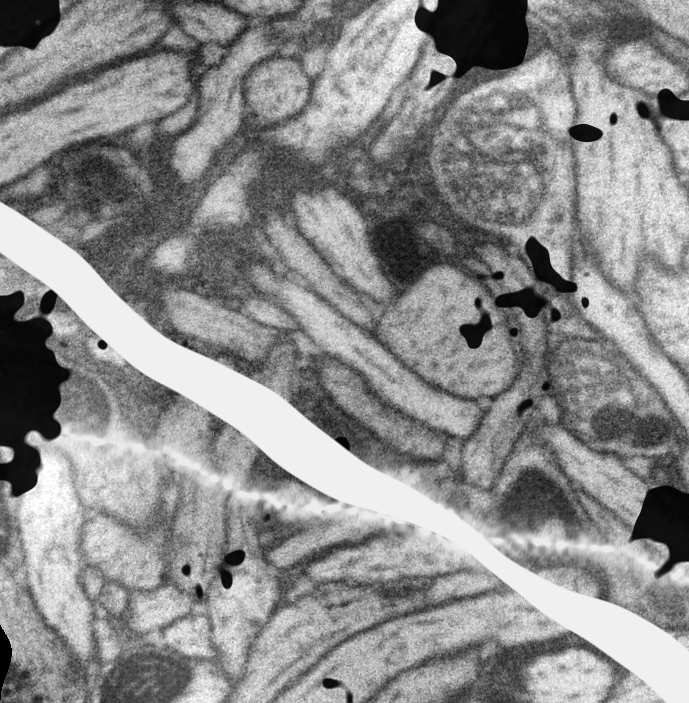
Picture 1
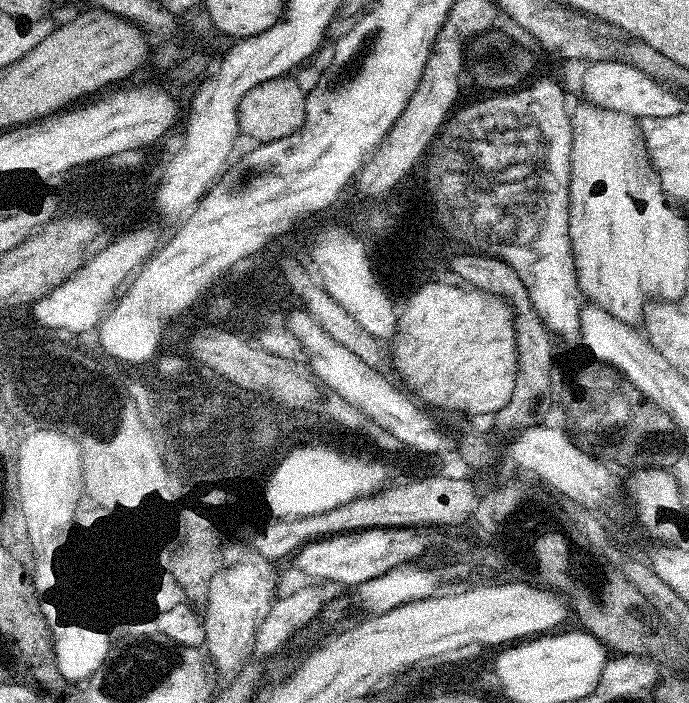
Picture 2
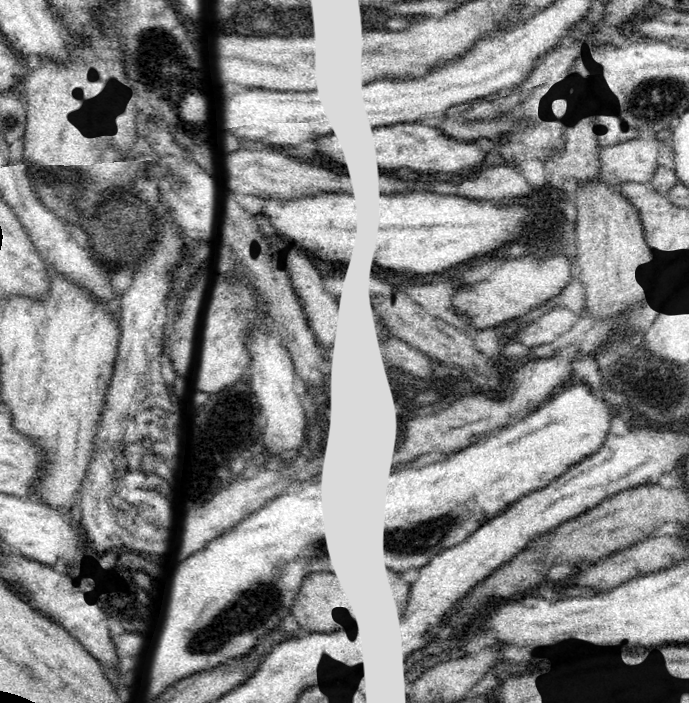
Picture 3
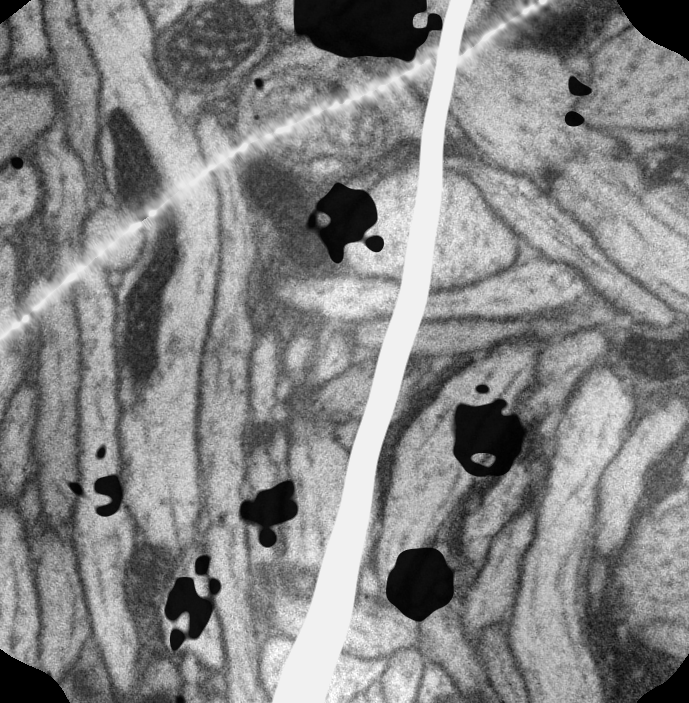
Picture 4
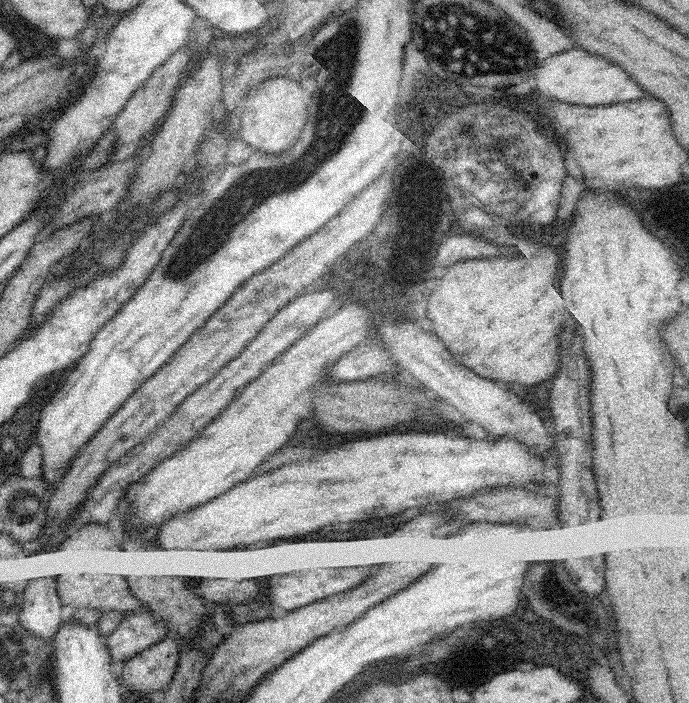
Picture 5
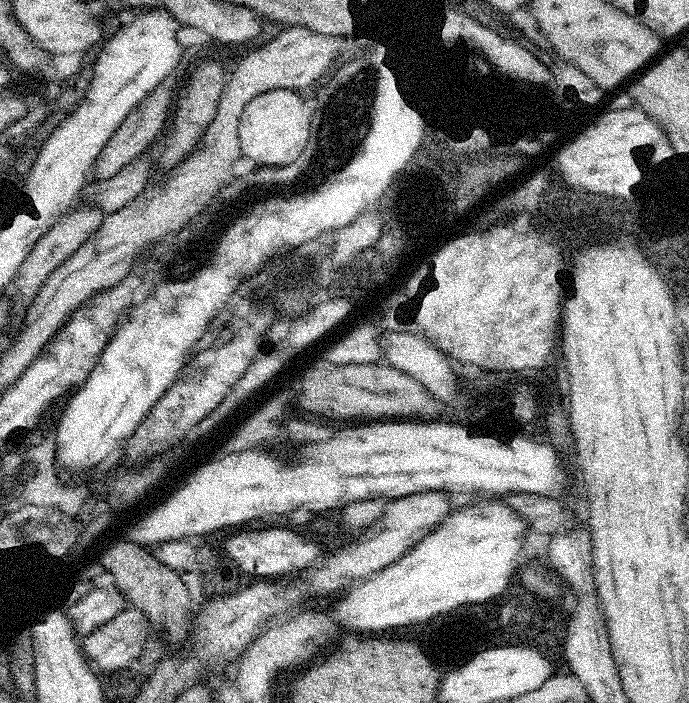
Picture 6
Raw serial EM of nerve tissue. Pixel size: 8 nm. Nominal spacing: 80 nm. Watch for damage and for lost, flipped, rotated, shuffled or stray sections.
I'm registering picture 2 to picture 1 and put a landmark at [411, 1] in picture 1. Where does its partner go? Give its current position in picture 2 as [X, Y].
[411, 15]

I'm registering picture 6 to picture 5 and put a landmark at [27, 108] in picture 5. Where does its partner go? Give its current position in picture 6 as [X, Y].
[23, 117]

